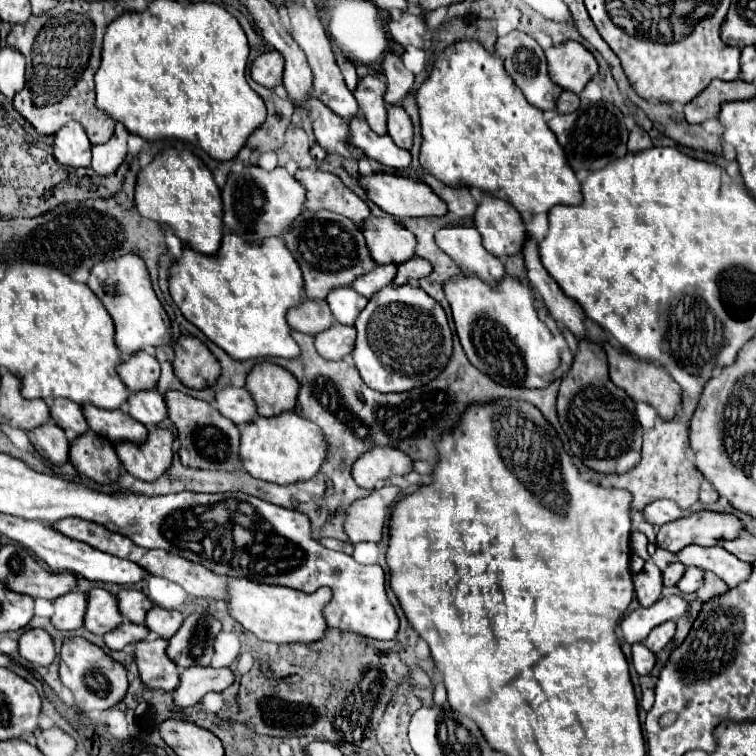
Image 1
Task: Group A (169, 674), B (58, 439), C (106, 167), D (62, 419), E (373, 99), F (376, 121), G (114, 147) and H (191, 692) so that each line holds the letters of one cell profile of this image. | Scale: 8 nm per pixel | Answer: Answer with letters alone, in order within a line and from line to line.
A
B
C G
D
E F
H

